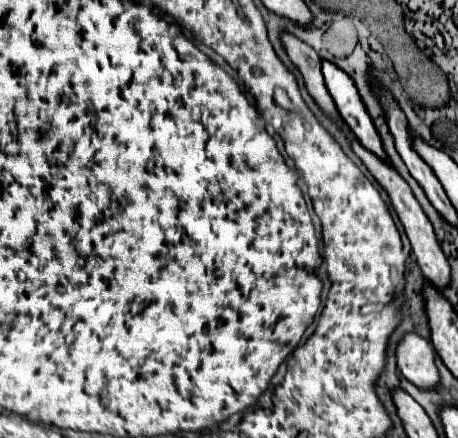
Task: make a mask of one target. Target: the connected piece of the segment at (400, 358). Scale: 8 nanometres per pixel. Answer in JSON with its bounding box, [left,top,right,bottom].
[397,332,439,388]

